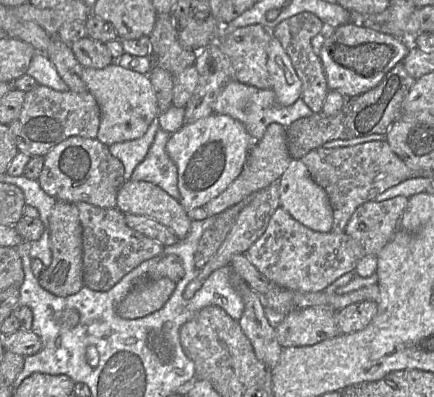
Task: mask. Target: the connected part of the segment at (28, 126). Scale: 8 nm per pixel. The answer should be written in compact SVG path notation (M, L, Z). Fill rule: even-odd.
M38 85L26 93L22 110L9 128L17 148L29 156L45 156L53 147L72 136L97 138L100 125L100 108L95 97L88 91L57 91Z

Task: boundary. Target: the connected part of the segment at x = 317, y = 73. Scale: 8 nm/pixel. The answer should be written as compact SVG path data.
M301 12L281 21L272 30L272 36L279 40L289 55L292 65L302 81L302 99L314 113L320 113L329 91L327 78L320 57L314 52L312 39L322 29L322 20L311 12Z

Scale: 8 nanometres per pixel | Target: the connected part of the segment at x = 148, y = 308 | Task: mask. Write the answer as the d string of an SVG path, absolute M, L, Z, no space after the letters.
M167 277L140 279L116 307L116 313L124 319L138 319L161 309L172 295L176 283Z

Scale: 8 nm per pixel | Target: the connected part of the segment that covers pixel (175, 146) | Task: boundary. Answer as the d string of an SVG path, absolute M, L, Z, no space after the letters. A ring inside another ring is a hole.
M214 112L172 133L166 152L177 168L179 202L185 211L203 207L222 193L242 172L253 145L244 124Z

